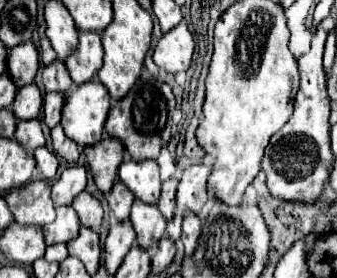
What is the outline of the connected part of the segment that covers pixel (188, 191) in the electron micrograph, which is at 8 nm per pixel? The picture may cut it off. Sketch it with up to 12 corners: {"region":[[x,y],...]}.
{"region":[[191,165],[177,187],[177,207],[167,223],[171,239],[181,237],[187,211],[207,203],[211,167]]}

